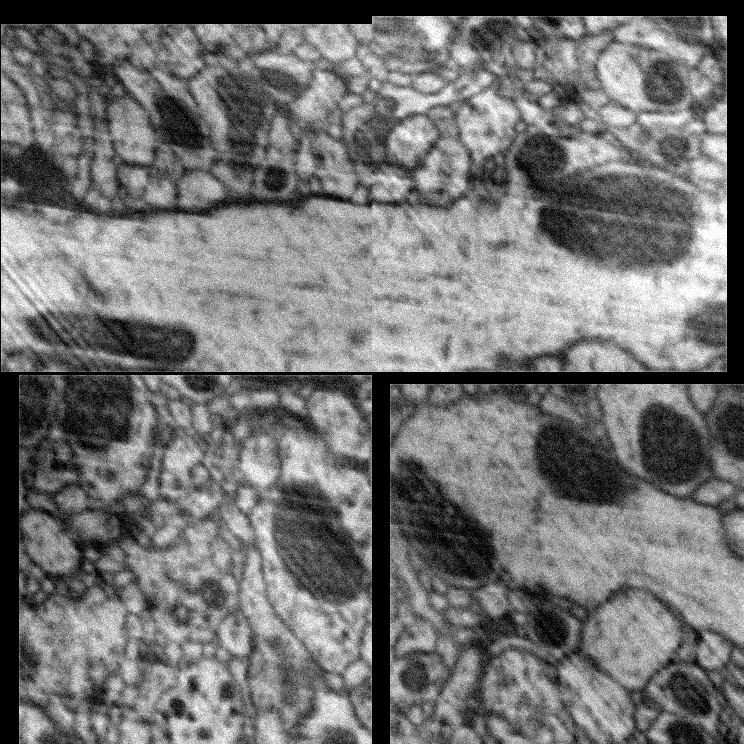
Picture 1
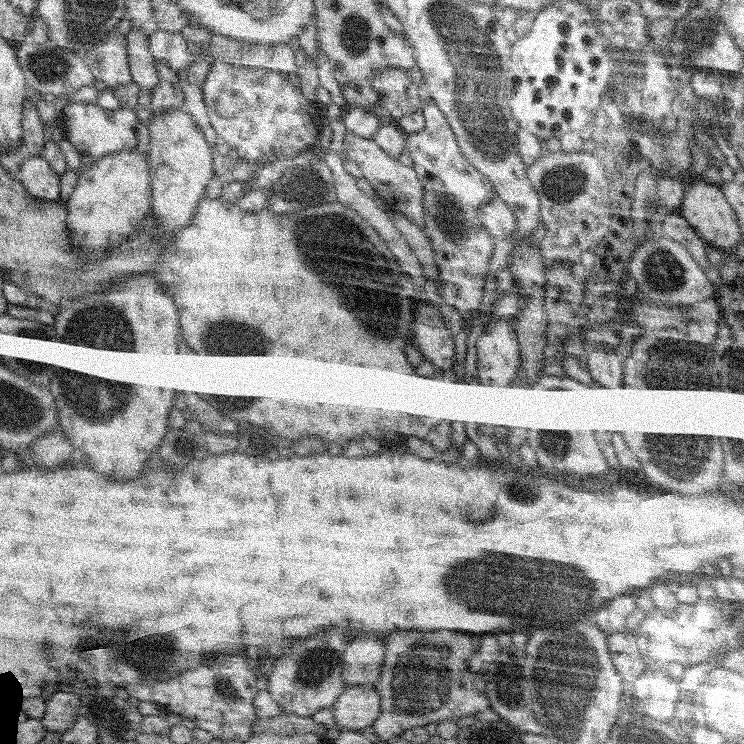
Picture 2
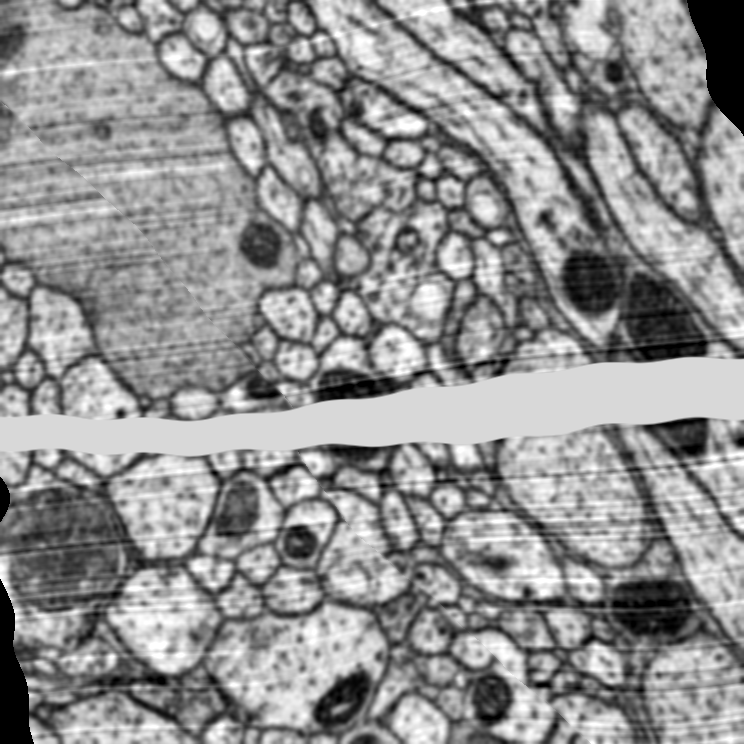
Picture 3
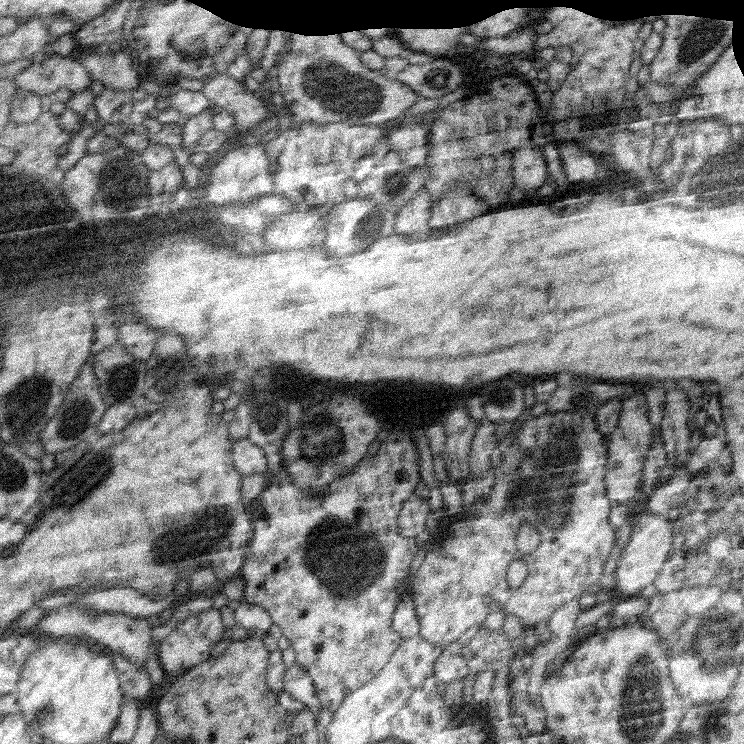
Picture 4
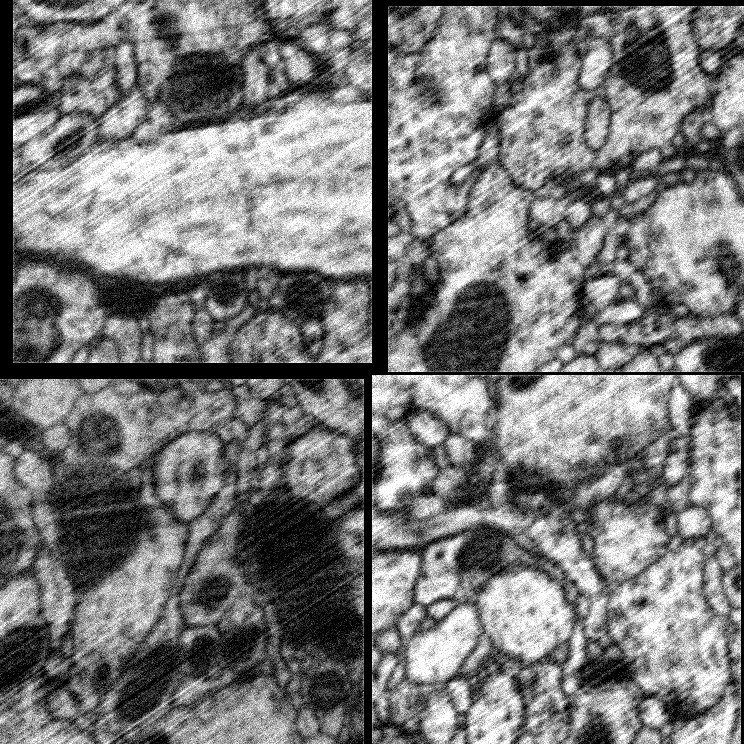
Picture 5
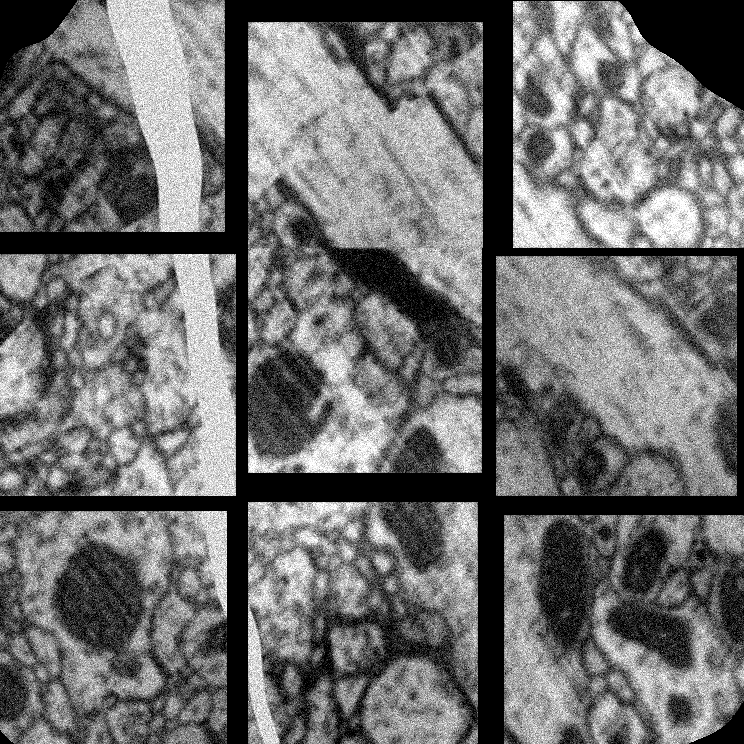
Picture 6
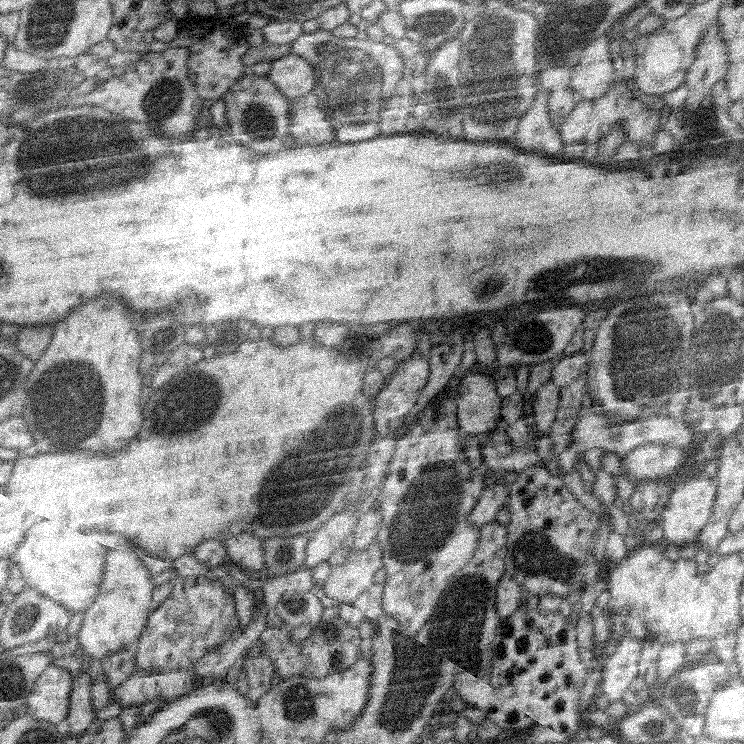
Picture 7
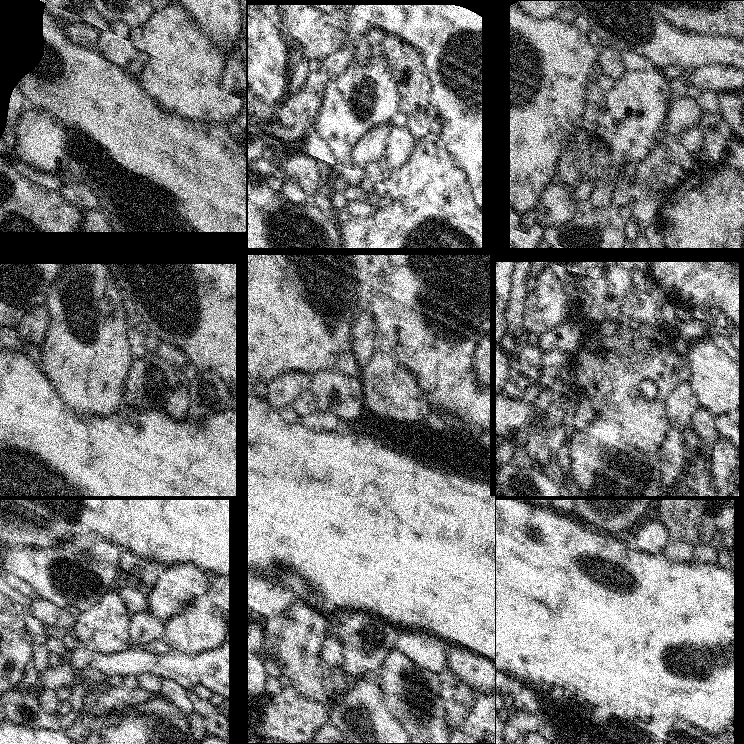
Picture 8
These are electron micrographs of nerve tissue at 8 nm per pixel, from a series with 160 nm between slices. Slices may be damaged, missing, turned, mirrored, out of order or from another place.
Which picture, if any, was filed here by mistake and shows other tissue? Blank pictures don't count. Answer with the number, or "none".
3

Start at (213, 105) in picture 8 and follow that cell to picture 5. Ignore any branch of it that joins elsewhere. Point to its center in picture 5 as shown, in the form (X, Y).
(523, 613)

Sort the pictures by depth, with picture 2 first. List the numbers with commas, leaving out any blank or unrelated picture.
2, 7, 1, 8, 6, 4, 5

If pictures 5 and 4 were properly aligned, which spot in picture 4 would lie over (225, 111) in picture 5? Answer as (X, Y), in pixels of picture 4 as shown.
(505, 215)

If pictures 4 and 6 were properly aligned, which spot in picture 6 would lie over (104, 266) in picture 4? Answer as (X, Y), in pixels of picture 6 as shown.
(674, 385)

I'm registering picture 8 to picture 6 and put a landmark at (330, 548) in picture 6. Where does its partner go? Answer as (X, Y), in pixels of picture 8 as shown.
(348, 197)

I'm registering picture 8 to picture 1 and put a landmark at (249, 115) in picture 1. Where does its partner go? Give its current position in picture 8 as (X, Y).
(367, 713)

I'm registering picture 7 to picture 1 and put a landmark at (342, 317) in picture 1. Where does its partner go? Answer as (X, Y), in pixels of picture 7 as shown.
(383, 255)

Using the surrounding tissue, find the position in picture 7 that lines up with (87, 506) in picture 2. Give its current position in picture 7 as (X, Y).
(57, 290)

